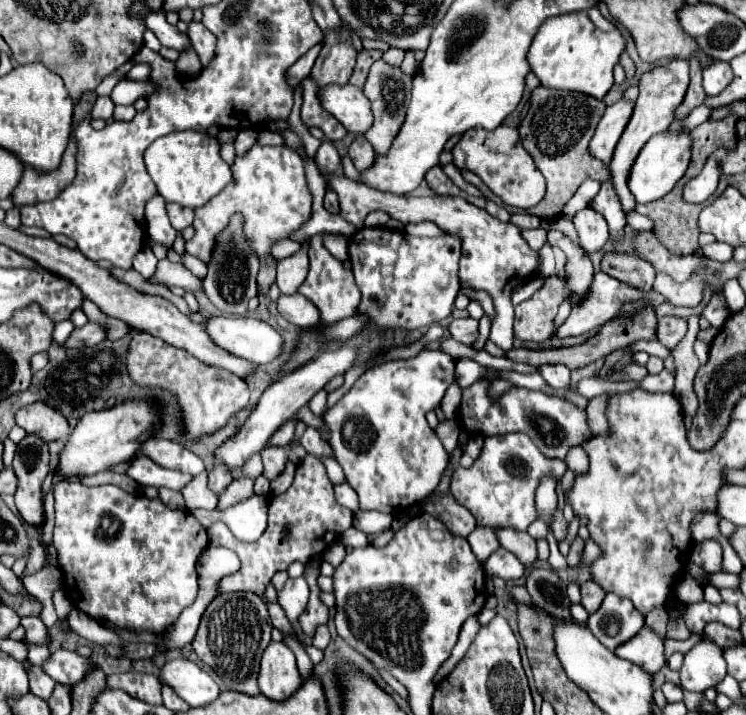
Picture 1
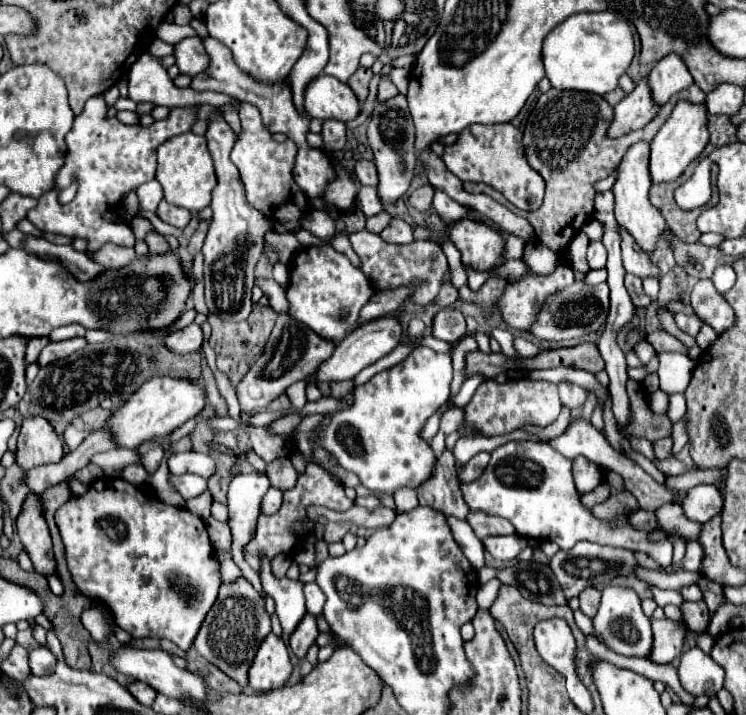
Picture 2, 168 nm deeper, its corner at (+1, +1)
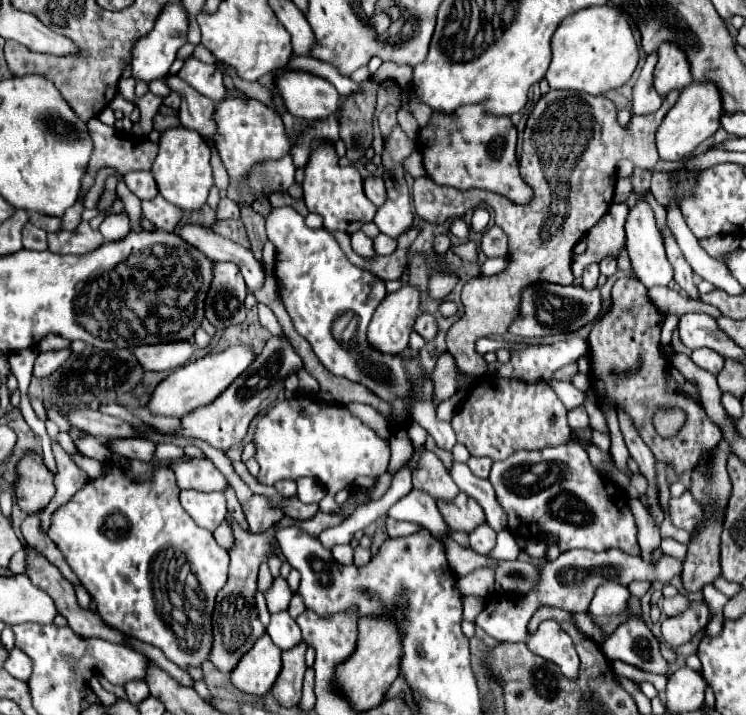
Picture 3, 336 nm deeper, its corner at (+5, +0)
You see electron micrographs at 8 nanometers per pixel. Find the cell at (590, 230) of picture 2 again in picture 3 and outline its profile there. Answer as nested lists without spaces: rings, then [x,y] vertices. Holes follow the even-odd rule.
[[[613,203],[609,211],[599,219],[599,223],[587,235],[587,251],[583,255],[575,255],[573,259],[573,273],[579,283],[587,263],[597,263],[607,255],[617,257],[619,249],[625,245],[625,217],[627,217],[625,203]]]

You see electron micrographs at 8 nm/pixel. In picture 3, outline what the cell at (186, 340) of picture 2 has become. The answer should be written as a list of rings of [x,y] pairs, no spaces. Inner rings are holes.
[[[161,343],[161,345],[141,345],[133,347],[133,357],[145,371],[173,371],[187,363],[193,355],[191,343]],[[171,367],[171,369],[161,369]]]

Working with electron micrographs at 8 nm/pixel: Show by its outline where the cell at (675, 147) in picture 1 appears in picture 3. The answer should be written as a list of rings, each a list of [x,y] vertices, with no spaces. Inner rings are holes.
[[[691,83],[685,87],[675,103],[675,107],[665,115],[663,123],[657,129],[657,149],[659,149],[659,159],[661,161],[673,161],[673,163],[683,163],[683,159],[689,159],[693,151],[709,139],[719,127],[719,119],[723,115],[721,107],[721,95],[717,87],[711,83]]]

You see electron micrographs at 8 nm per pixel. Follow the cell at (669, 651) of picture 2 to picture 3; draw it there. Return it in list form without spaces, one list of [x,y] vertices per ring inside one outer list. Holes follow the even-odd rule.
[[[691,601],[689,603],[689,611],[683,611],[677,617],[669,617],[663,621],[661,625],[661,633],[667,645],[671,647],[679,647],[685,645],[687,641],[691,641],[691,637],[697,631],[705,631],[709,621],[711,621],[711,611],[703,601]]]

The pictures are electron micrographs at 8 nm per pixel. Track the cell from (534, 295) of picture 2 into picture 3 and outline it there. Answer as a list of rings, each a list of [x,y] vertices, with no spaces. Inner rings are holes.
[[[549,91],[545,95],[545,121],[537,121],[537,131],[523,135],[521,173],[523,181],[533,189],[533,199],[527,205],[517,205],[507,198],[487,191],[457,191],[433,185],[431,179],[417,177],[413,183],[415,213],[429,223],[443,223],[465,215],[481,201],[493,207],[495,223],[509,237],[509,265],[491,277],[475,277],[465,283],[461,303],[465,313],[447,331],[447,351],[455,357],[457,367],[471,377],[487,373],[487,361],[475,351],[475,341],[481,337],[507,333],[509,323],[519,313],[521,289],[535,281],[553,281],[571,285],[571,251],[589,233],[589,229],[605,215],[613,199],[615,169],[621,159],[629,159],[635,167],[651,169],[659,155],[655,147],[655,131],[667,111],[675,105],[679,91],[671,91],[661,109],[651,115],[635,115],[629,127],[619,127],[617,107],[607,97],[593,97],[575,91]]]

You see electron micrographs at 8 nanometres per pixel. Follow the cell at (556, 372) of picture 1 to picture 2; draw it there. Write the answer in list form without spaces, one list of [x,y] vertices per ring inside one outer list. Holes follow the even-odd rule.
[[[559,382],[557,388],[559,388],[561,402],[569,408],[579,408],[587,398],[587,392],[581,386],[573,384],[573,382]]]

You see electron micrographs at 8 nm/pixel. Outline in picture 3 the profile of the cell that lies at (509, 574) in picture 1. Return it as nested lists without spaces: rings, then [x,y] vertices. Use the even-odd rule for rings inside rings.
[[[481,523],[481,527],[475,527],[469,533],[469,545],[479,555],[487,555],[495,547],[495,533],[487,523]]]

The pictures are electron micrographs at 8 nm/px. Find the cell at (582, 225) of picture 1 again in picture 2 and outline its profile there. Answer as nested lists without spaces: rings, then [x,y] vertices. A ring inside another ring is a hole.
[[[601,240],[589,244],[589,248],[587,248],[587,262],[589,262],[589,268],[591,268],[591,270],[605,268],[605,262],[607,262],[607,250],[605,250],[605,246],[603,246]]]

